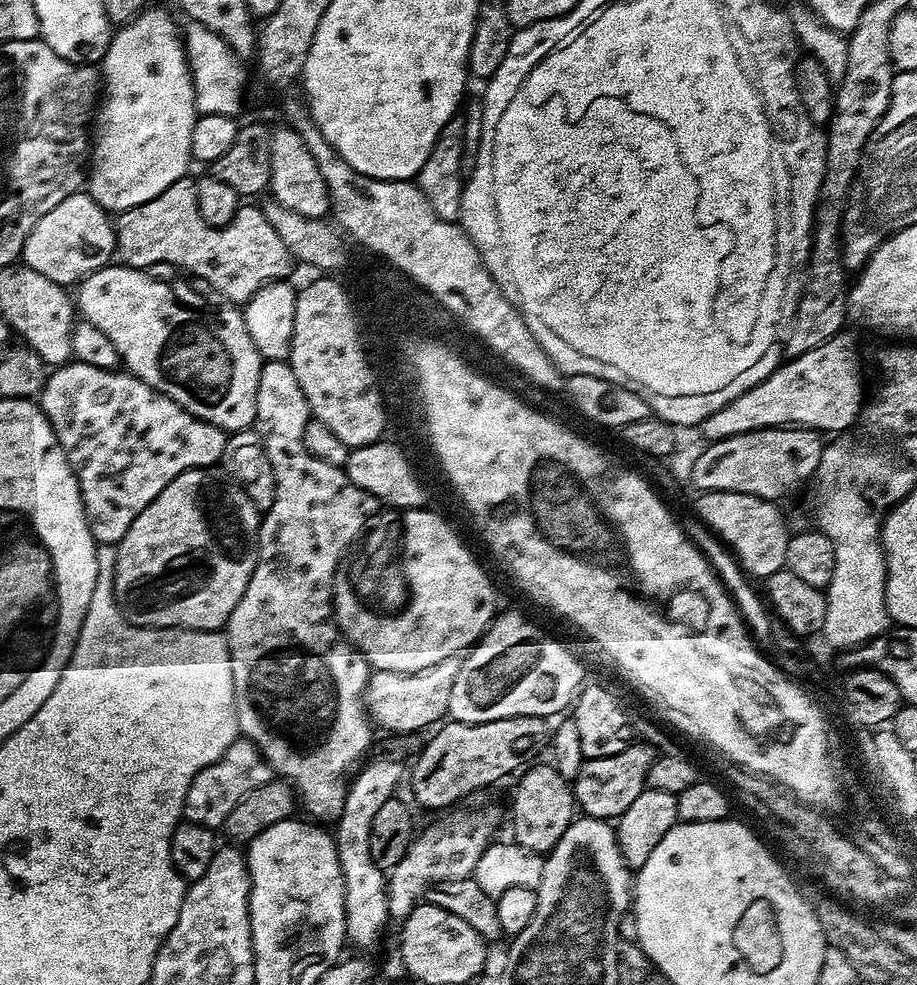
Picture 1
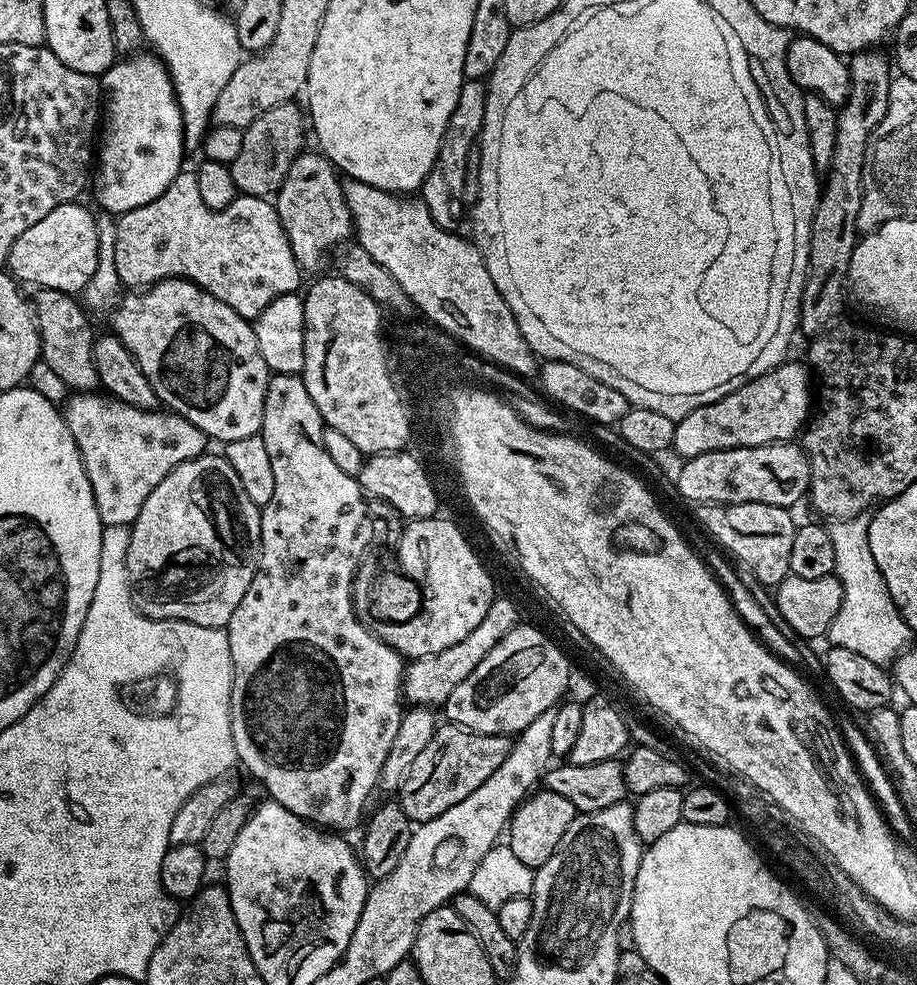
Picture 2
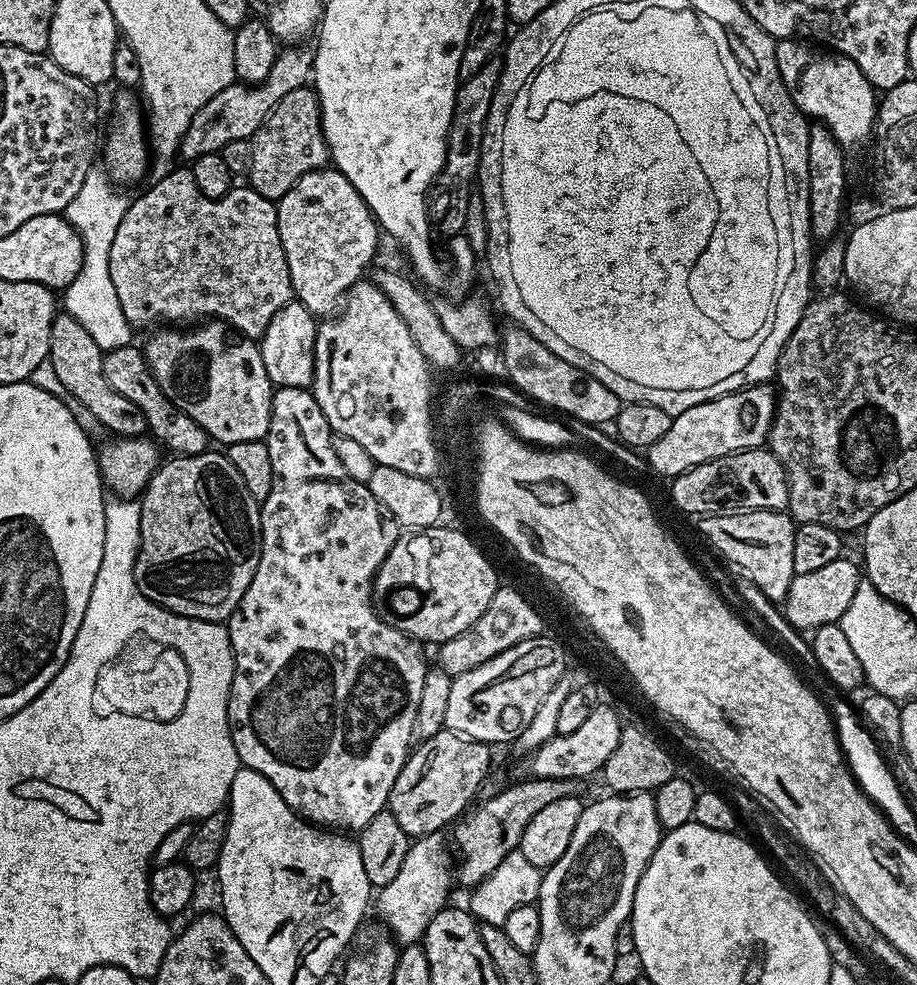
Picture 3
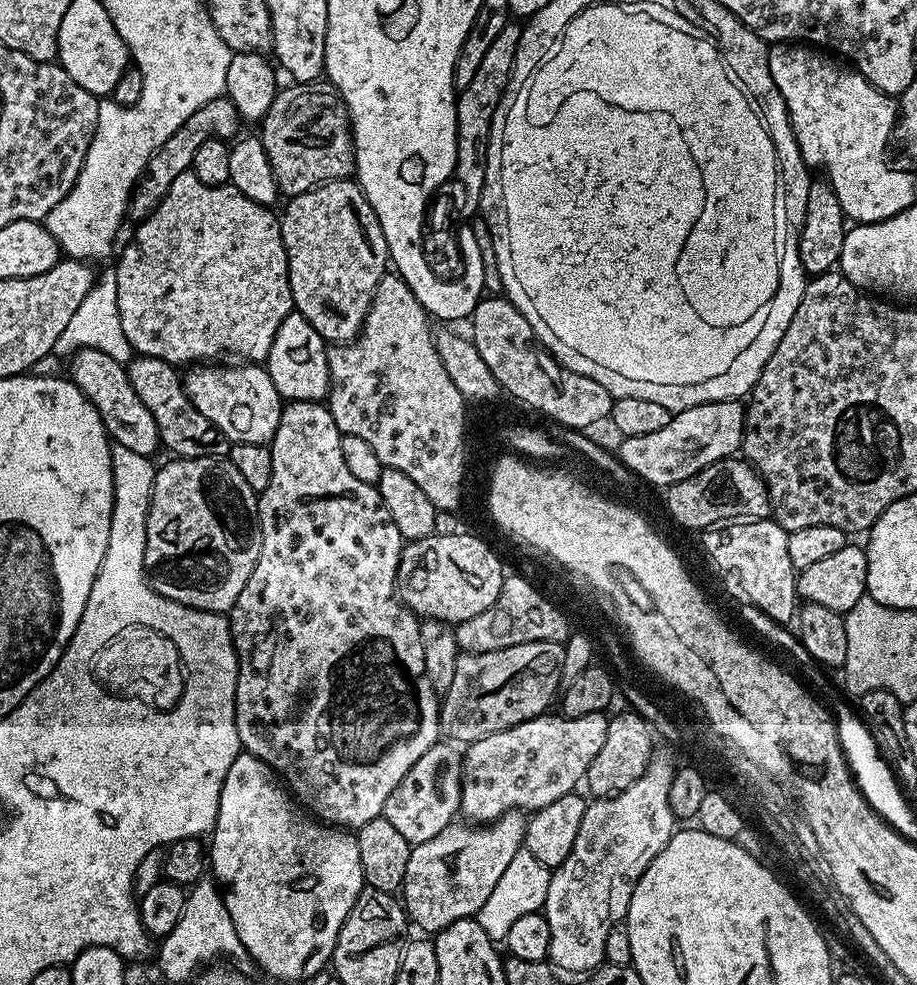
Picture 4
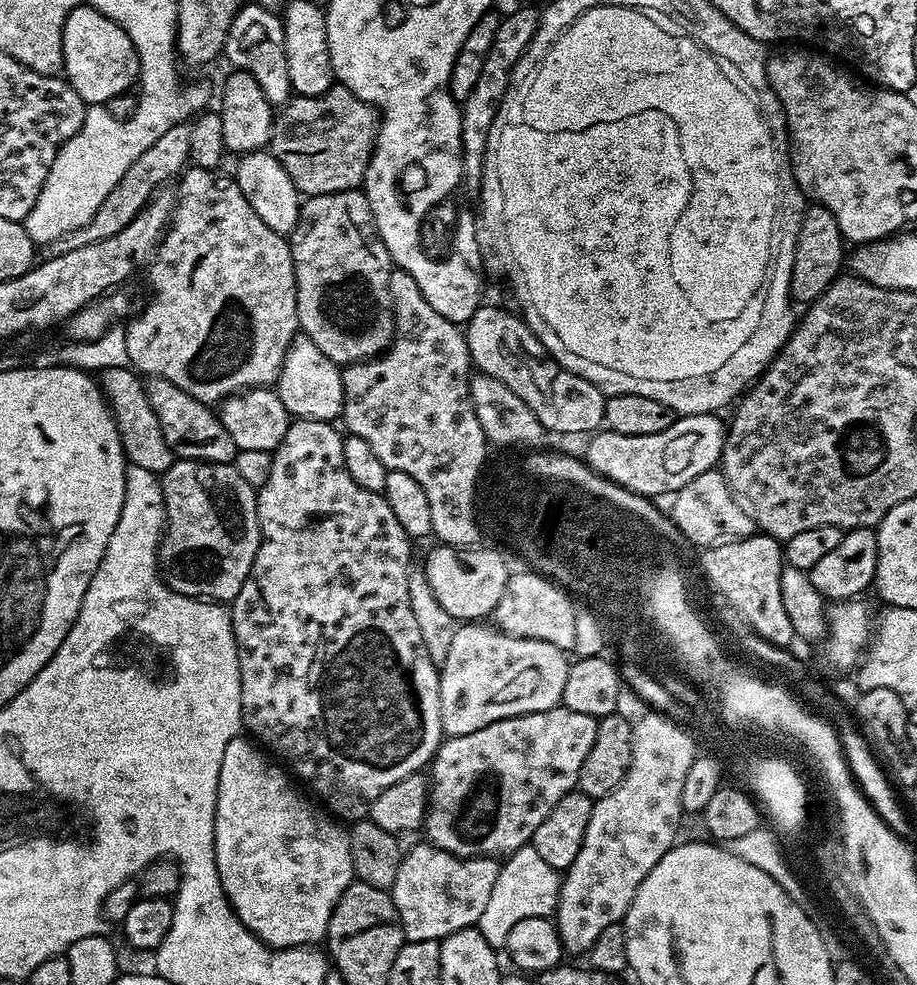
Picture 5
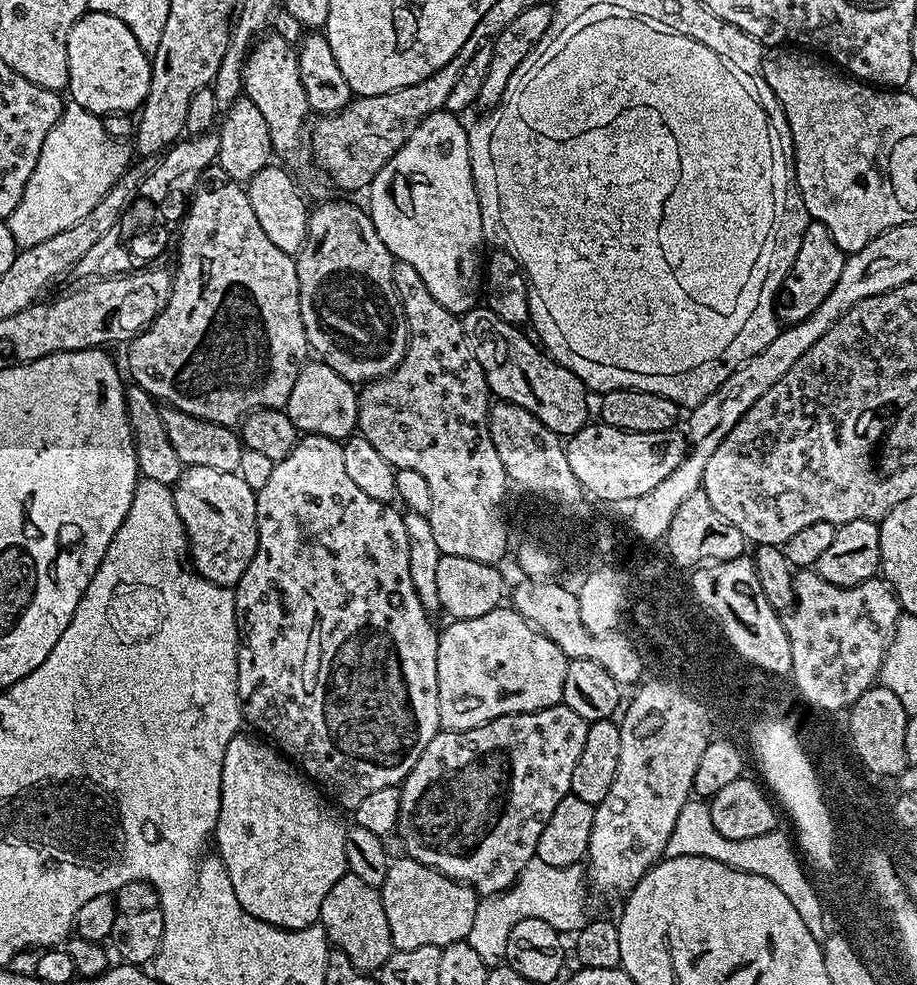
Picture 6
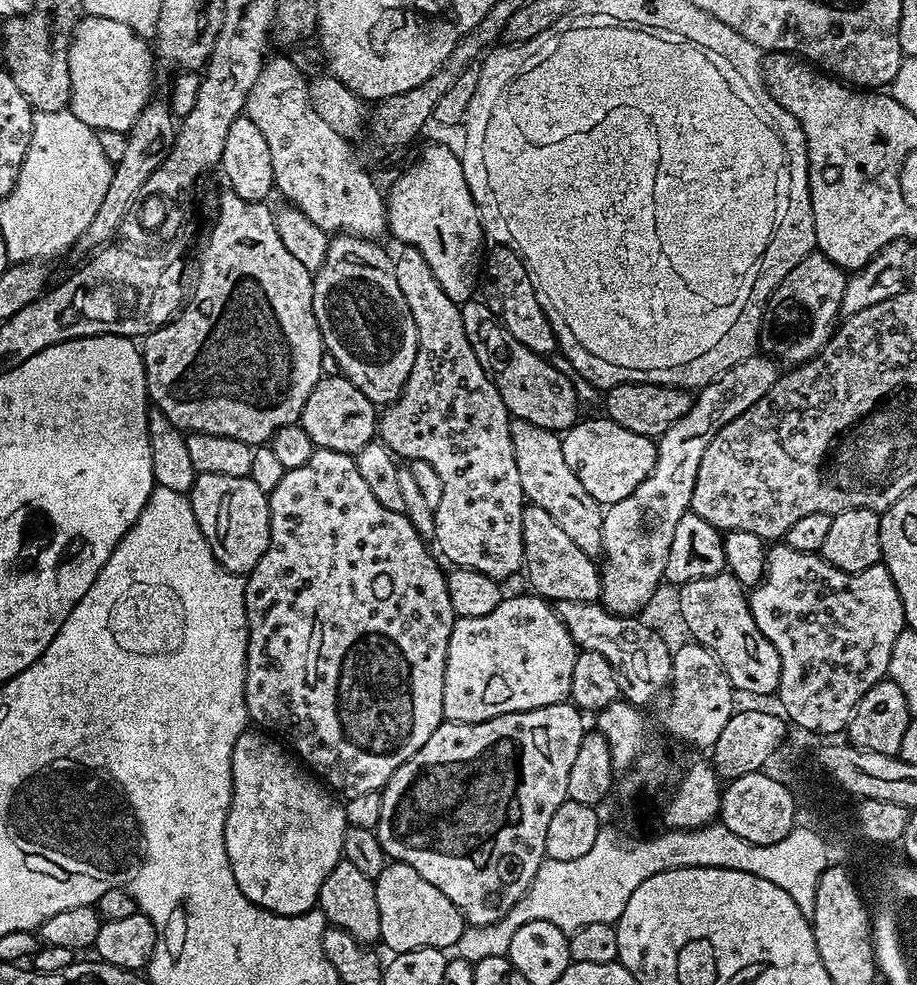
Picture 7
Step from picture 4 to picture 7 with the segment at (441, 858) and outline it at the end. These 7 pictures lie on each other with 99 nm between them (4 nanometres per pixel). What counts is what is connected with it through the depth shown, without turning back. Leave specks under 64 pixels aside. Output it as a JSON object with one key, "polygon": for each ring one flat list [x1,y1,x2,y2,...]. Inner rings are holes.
{"polygon":[[399,862,385,863,382,874,374,877,376,897,378,898,378,918,380,919,380,940,389,948,389,953,399,954,418,950,419,948,439,948,450,950,456,948,458,938,462,938,466,921,464,916,438,890,430,886,414,866]]}

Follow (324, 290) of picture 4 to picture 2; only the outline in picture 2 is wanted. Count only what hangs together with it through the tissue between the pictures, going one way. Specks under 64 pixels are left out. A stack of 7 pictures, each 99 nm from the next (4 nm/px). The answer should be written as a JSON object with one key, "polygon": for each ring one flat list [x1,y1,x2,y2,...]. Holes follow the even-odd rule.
{"polygon":[[305,150,294,158,290,170,286,170,286,178,274,197,274,203,301,269,318,267,327,258,328,251,330,256,333,250,339,249,353,235,352,215,346,206,341,177,327,156,319,151]]}

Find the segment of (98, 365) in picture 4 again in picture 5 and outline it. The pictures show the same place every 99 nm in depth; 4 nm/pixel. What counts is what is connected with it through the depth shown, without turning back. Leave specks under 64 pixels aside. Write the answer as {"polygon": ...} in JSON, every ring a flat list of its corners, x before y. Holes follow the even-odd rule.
{"polygon":[[126,367,101,371,98,383,108,407,112,409,112,416,116,419,116,429,124,447,125,461,157,474,170,470,174,457,170,446,166,446,166,438,162,438,158,414,154,414,154,409,150,407,145,381,131,367]]}

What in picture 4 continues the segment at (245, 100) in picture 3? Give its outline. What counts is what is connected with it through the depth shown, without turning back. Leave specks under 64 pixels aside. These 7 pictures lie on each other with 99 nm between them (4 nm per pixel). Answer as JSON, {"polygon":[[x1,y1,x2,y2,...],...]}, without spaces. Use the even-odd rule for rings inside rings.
{"polygon":[[226,98,211,100,206,102,206,106,194,110,194,114,190,114,190,118,186,118,186,122,182,122,182,126,178,126,178,130,174,130,174,134,170,134,170,138,166,138,166,142,162,142,162,146,150,158,140,183,132,190,131,219,133,216,133,221,145,220,155,210,158,202,162,202,166,190,170,190,170,182,174,182,178,174,191,169,194,162,194,150,198,150,202,142,207,140,231,141,241,131,240,127,242,127,242,121,238,110]]}

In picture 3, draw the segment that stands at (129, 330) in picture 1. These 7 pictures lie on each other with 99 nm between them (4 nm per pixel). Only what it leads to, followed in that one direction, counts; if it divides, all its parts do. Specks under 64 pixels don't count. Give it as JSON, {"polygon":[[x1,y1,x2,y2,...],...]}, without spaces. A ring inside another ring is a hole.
{"polygon":[[214,319,195,326,164,326,149,336,152,337,148,345,143,345,142,351,158,386,162,386,162,394,166,394,172,407,194,418,194,422,206,430,209,438,213,441,221,440,224,446,234,442,264,440,267,437,274,386,266,374,266,366,262,366,259,343,253,337,244,336,223,320]]}

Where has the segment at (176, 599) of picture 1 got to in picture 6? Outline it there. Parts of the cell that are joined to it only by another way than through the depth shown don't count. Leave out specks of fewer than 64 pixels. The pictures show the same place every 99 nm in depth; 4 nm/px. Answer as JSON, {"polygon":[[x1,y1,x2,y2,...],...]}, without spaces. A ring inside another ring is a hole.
{"polygon":[[187,465,181,471,176,483,171,485,174,498,174,510,178,510,178,518,182,518,184,532,188,535,187,555,191,567,202,578,215,584,235,586,240,583,242,574,250,566,258,546,258,522,256,521,256,493,242,482,236,472,214,470,211,466]]}

